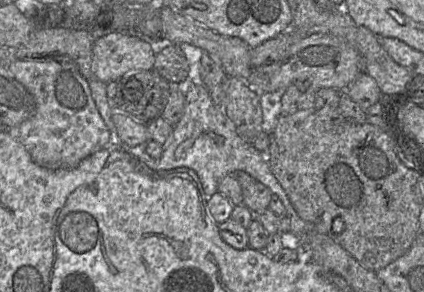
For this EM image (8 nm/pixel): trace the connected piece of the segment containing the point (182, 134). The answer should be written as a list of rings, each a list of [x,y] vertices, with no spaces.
[[[196,77],[184,85],[184,96],[184,112],[180,120],[173,126],[171,140],[167,146],[163,146],[161,157],[158,159],[150,157],[144,151],[144,147],[132,151],[153,170],[177,167],[186,167],[193,170],[197,174],[202,190],[208,199],[217,192],[218,185],[223,177],[231,175],[236,170],[247,172],[281,200],[291,221],[289,233],[282,235],[285,236],[286,243],[297,246],[310,231],[310,225],[294,209],[286,192],[273,175],[266,156],[237,134],[233,123],[227,118],[224,111],[219,110],[214,105],[208,90]]]

